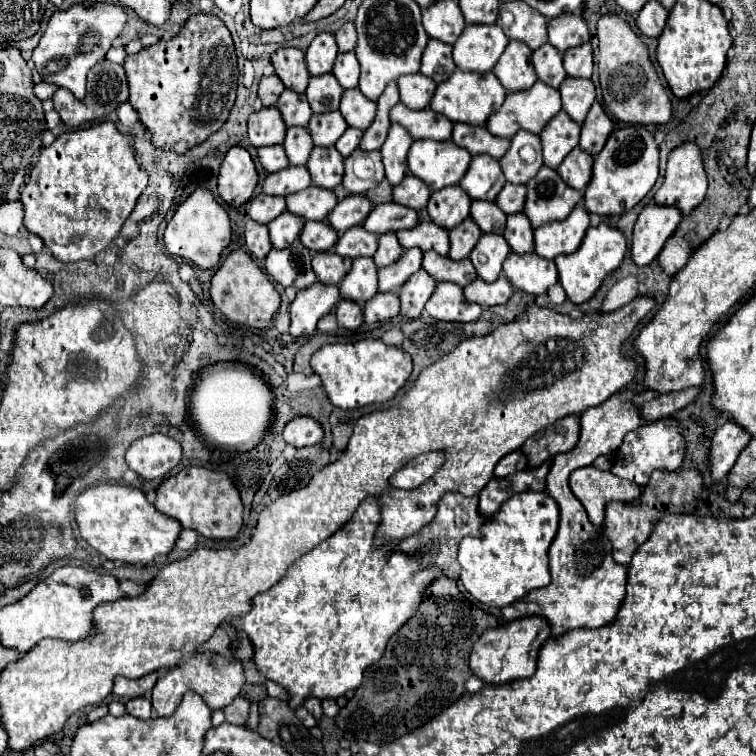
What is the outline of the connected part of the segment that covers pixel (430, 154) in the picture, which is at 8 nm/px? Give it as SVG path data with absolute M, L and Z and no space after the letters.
M416 140L408 152L410 174L420 178L432 192L460 182L472 156L456 148L452 140Z

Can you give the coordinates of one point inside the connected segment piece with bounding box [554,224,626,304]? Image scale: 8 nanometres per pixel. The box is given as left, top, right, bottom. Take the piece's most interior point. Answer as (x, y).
(602, 250)

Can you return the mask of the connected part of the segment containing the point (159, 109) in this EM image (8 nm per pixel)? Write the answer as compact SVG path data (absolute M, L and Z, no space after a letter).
M190 16L172 40L160 40L150 48L126 56L124 70L130 86L128 102L152 134L150 142L160 150L176 152L188 144L184 140L202 144L222 128L234 104L238 86L236 50L228 28L214 16Z

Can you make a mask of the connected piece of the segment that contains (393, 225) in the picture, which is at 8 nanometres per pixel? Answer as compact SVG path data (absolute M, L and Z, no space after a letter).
M396 202L378 204L366 218L364 228L372 234L386 234L398 230L410 230L418 224L418 216L412 208L400 206Z

